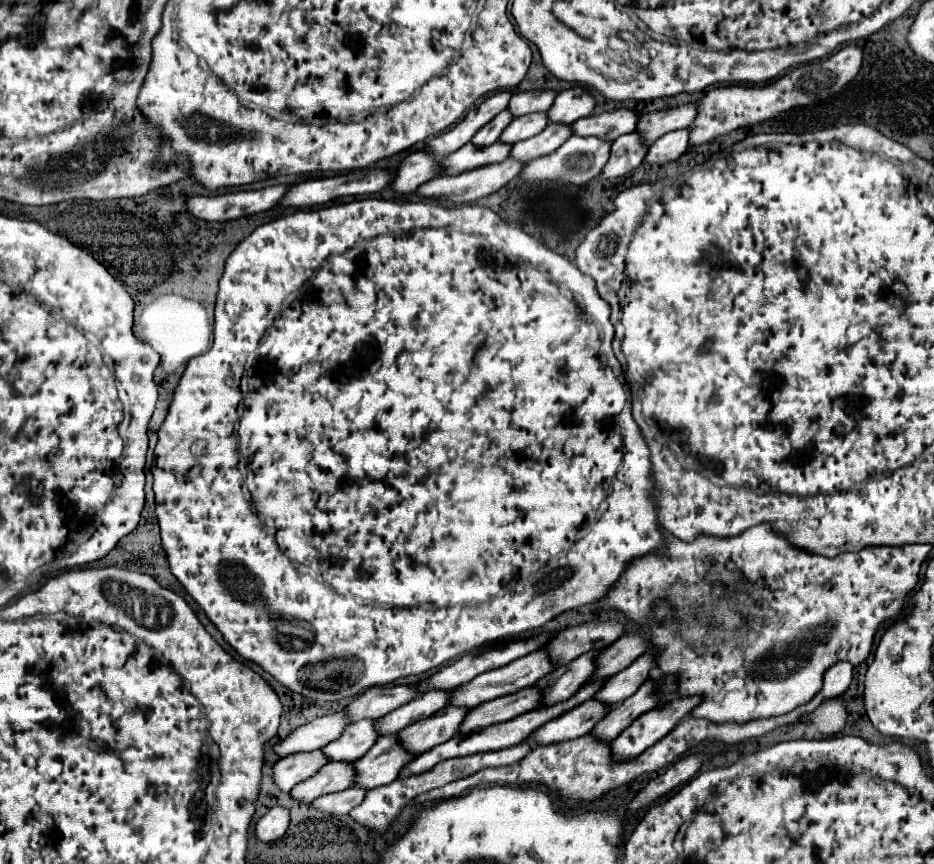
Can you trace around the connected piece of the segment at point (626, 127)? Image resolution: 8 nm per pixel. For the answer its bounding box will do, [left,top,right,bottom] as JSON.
[572,109,640,141]

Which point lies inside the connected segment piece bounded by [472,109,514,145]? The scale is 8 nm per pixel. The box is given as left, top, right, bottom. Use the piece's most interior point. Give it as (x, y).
(490, 133)

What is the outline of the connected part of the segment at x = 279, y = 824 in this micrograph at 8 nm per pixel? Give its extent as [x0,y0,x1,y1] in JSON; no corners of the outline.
[256,807,290,841]

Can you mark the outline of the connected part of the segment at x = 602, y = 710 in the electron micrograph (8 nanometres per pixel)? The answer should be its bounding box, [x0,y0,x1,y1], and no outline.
[532,699,610,745]

